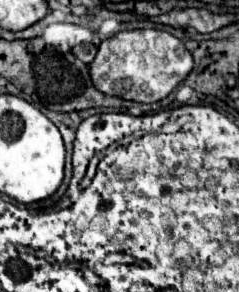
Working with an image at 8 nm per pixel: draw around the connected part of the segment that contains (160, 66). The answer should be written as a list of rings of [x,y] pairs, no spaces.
[[[154,28],[122,30],[100,44],[90,64],[90,78],[102,94],[152,104],[164,100],[190,74],[192,66],[192,54],[170,32]]]

